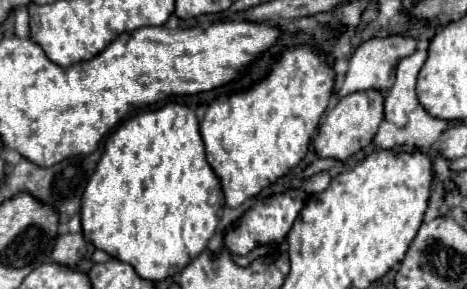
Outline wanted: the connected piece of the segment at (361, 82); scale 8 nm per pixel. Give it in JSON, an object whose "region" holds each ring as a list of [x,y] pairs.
{"region":[[[387,36],[387,38],[373,38],[369,42],[363,42],[349,60],[349,70],[341,88],[341,96],[347,96],[359,90],[379,90],[385,94],[395,82],[395,66],[405,56],[411,56],[415,48],[417,48],[417,42],[405,36]]]}

